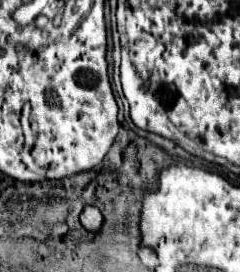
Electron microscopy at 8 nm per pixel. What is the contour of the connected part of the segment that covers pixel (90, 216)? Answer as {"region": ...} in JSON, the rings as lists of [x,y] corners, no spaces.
{"region":[[[85,207],[83,213],[81,213],[81,225],[87,229],[87,231],[99,231],[101,225],[103,225],[103,215],[97,207]]]}

